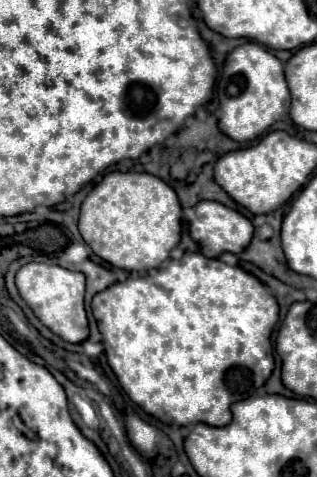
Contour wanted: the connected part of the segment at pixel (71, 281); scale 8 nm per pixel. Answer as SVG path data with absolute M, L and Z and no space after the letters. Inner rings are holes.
M26 263L16 273L16 287L20 297L28 303L34 315L52 333L68 343L82 343L88 337L88 317L84 309L84 275L68 271L60 265Z

